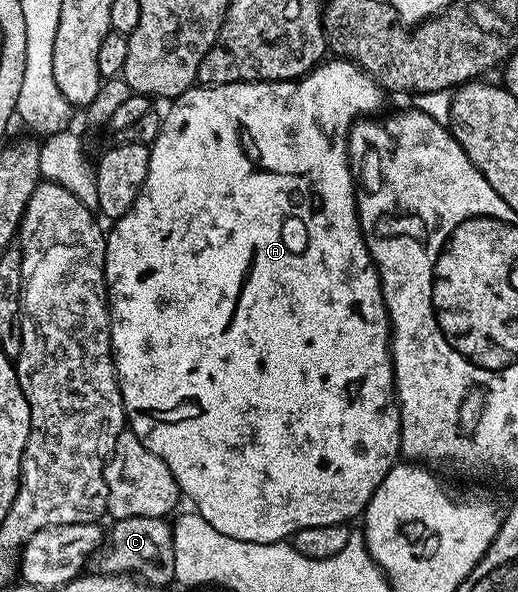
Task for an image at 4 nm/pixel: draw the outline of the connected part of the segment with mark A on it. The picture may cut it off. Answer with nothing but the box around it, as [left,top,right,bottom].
[104,60,400,544]

